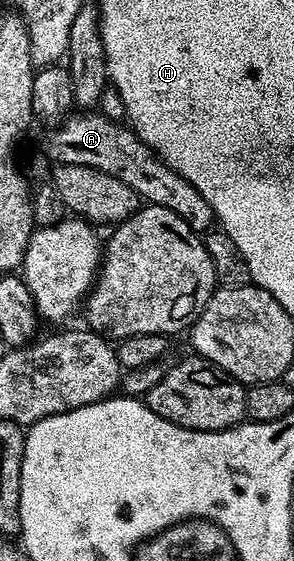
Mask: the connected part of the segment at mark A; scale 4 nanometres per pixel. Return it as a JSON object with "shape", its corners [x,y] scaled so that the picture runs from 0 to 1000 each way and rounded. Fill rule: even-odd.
{"shape":[[[347,201],[262,203],[276,205],[238,203],[211,210],[184,225],[197,226],[153,248],[153,276],[167,283],[184,283],[177,287],[184,292],[296,294],[310,301],[378,308],[378,316],[405,316],[418,330],[446,330],[446,337],[459,337],[469,357],[527,369],[582,373],[582,380],[636,394],[653,412],[697,415],[728,403],[731,385],[718,365],[690,358],[690,344],[677,344],[677,337],[663,337],[650,323],[595,308],[595,301],[571,298],[473,246],[449,225],[371,212]]]}

